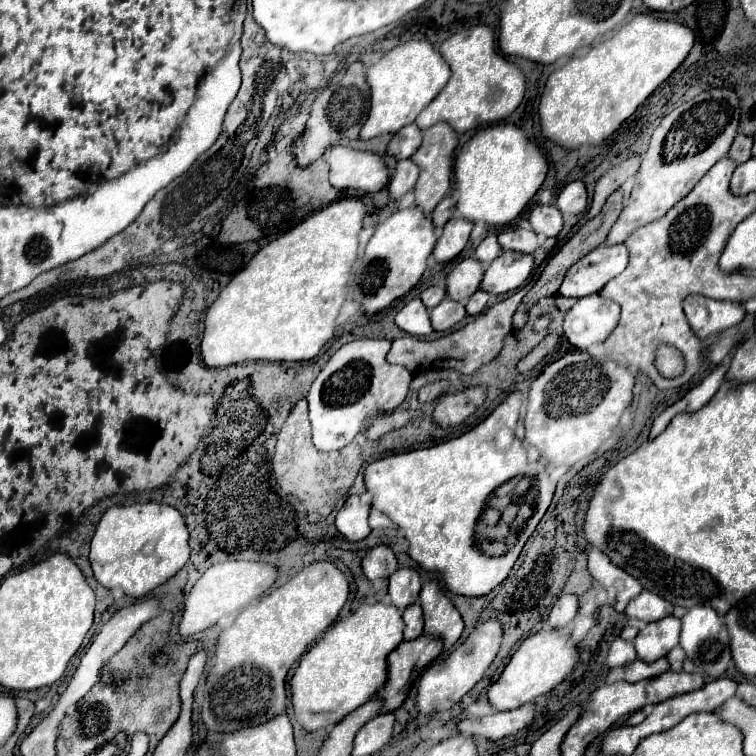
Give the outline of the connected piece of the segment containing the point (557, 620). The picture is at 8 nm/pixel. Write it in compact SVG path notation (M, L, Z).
M560 595L548 613L546 625L562 629L576 617L576 611L578 611L578 595Z

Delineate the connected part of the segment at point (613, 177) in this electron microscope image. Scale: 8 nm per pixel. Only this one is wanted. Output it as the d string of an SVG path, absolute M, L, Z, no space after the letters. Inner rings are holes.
M632 157L632 159L628 159L628 161L624 161L624 163L616 165L616 167L612 167L608 173L604 173L604 175L598 179L598 183L596 183L594 199L592 199L590 209L584 213L584 221L588 221L588 219L592 219L594 215L598 215L600 209L602 209L602 205L606 203L606 199L608 199L616 189L620 189L620 185L622 185L628 177L634 177L636 171L638 171L638 167L640 167L640 157Z

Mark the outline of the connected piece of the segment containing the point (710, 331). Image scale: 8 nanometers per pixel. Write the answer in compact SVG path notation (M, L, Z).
M688 295L684 299L684 313L698 339L722 333L744 319L744 307L730 301L716 301L702 295Z

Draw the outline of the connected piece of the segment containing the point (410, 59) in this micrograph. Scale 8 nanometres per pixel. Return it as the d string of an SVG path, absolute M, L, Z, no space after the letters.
M406 41L398 47L394 47L392 51L388 51L376 65L366 69L366 81L370 85L370 105L372 107L370 107L366 123L362 125L360 139L366 141L366 139L372 139L372 137L378 137L384 133L396 133L404 125L414 123L418 113L442 91L442 87L448 83L448 79L450 79L450 67L442 59L442 55L436 53L436 49L426 41Z

